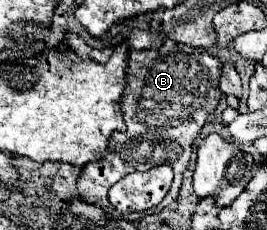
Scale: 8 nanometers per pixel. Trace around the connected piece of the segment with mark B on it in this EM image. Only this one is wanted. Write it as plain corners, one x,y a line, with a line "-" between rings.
165,38
159,48
131,52
127,90
121,104
127,132
113,132
109,140
109,154
103,160
89,162
81,168
81,178
77,184
81,198
109,212
111,208
107,200
107,190
115,182
137,170
151,170
161,164
171,164
173,172
177,172
173,180
175,200
181,188
183,172
189,166
191,144
221,100
219,76
221,62
215,56
201,48
181,46
171,38

